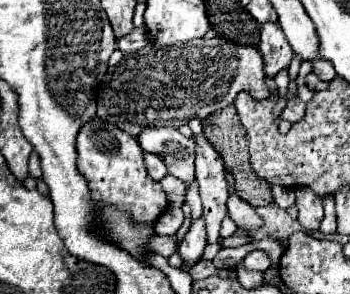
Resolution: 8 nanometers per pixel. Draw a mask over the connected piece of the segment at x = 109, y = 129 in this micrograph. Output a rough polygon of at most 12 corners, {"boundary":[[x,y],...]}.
{"boundary":[[97,115],[77,169],[93,197],[153,223],[167,209],[137,139]]}

